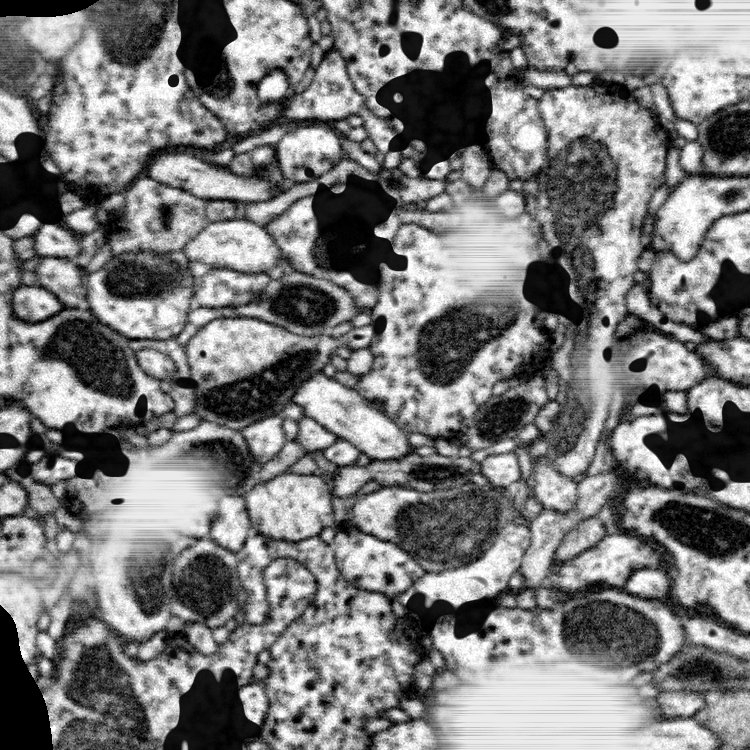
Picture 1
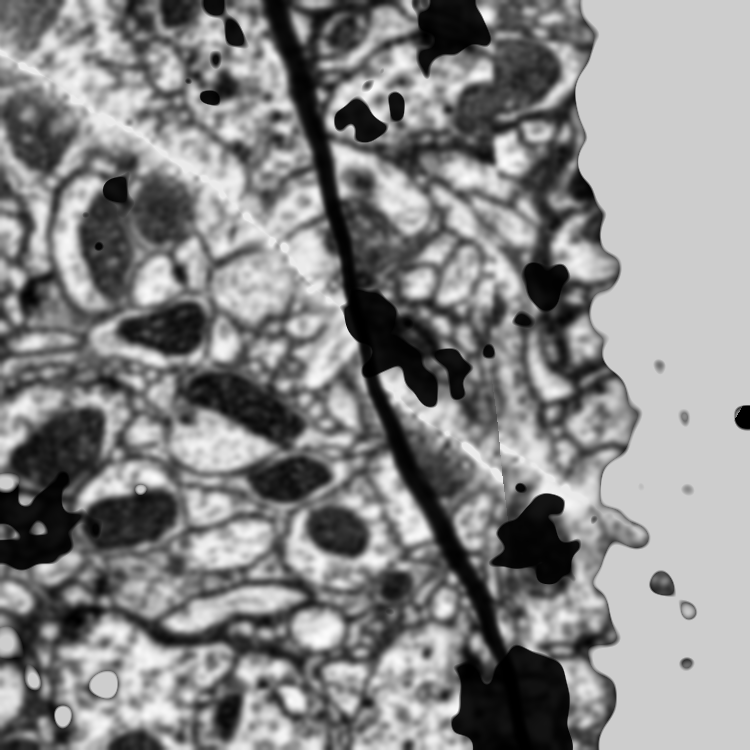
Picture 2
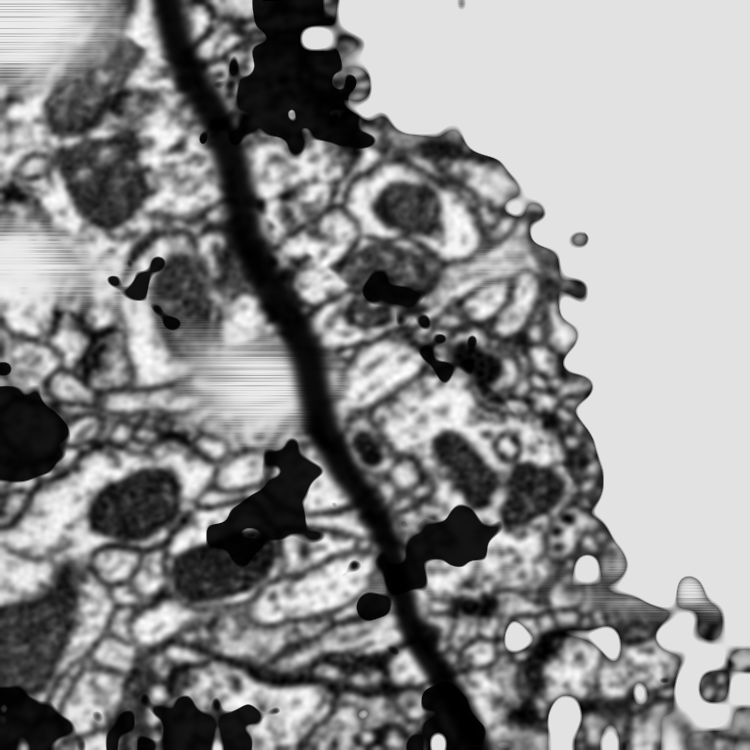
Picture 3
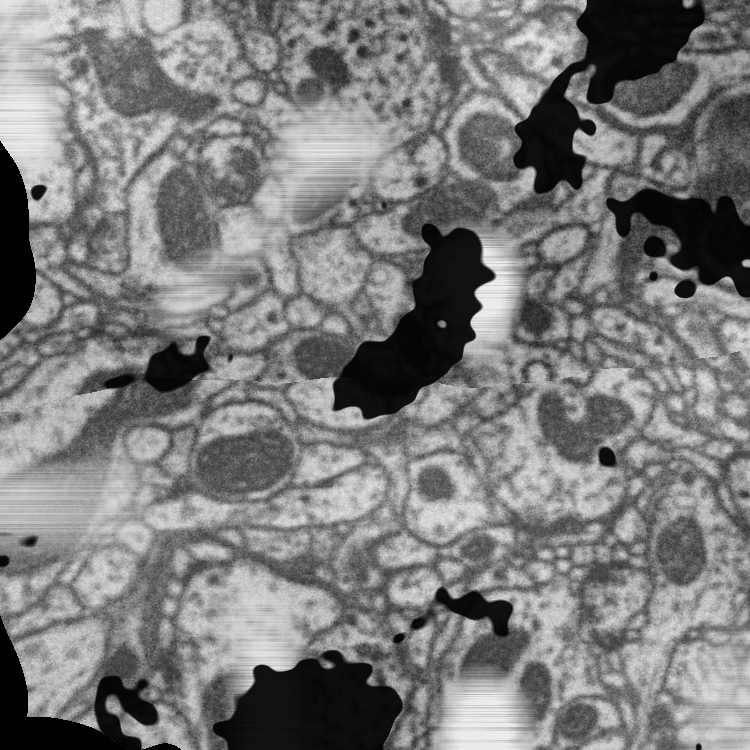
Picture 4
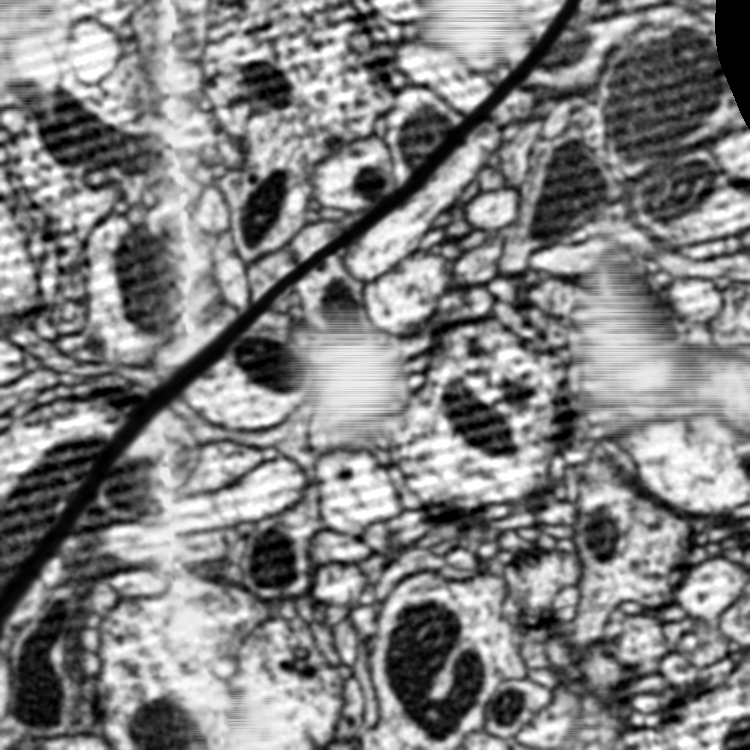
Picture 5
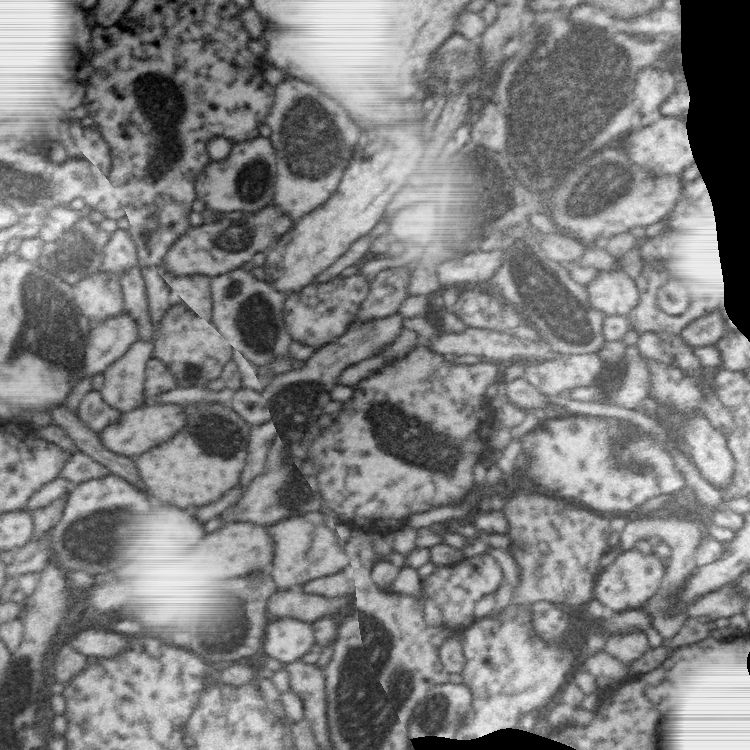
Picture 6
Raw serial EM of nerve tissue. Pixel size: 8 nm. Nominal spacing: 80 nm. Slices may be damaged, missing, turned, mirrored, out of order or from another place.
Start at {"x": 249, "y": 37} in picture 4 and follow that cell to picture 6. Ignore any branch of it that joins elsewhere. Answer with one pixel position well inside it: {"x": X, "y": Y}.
{"x": 68, "y": 95}

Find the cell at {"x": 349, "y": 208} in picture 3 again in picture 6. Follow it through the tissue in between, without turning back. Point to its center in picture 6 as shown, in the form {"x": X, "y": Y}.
{"x": 313, "y": 137}

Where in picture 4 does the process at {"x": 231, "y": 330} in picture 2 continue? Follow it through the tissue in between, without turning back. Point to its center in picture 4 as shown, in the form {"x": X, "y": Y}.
{"x": 277, "y": 256}

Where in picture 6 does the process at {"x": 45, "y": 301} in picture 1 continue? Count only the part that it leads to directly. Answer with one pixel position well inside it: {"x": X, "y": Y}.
{"x": 11, "y": 530}

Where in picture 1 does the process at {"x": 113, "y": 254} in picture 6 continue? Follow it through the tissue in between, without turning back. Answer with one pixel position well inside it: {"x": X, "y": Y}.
{"x": 231, "y": 526}

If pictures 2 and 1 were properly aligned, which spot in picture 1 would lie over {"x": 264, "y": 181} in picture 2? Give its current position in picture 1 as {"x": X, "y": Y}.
{"x": 330, "y": 582}

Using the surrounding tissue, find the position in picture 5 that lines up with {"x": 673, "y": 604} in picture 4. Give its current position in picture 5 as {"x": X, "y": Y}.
{"x": 599, "y": 581}

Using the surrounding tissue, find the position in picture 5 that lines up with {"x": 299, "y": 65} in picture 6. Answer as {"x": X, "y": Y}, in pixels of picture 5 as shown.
{"x": 421, "y": 66}

